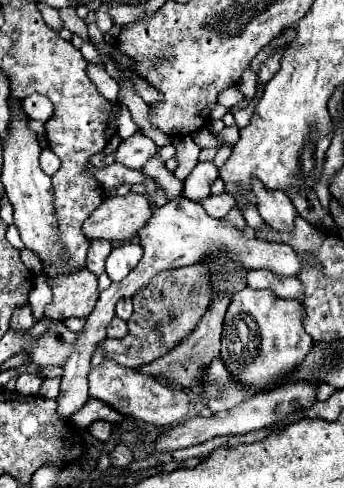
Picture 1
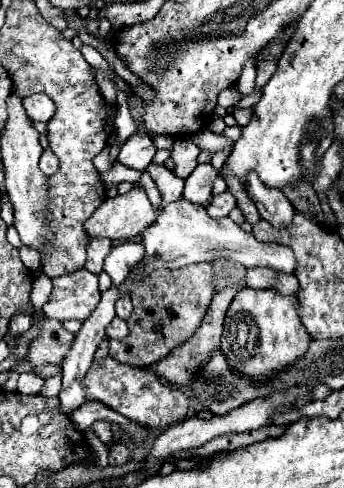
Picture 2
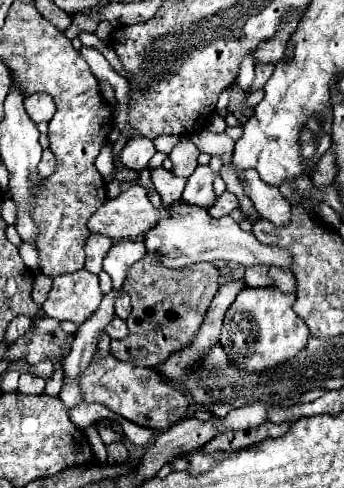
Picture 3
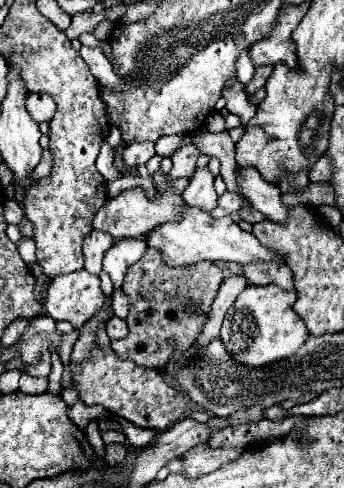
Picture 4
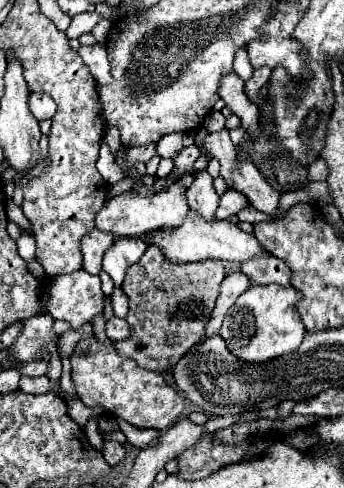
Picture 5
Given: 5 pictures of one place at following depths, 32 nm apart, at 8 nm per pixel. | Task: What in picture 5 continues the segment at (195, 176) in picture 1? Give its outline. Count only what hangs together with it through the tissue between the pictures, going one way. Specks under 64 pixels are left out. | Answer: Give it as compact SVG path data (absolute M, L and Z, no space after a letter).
M206 170L196 174L196 180L186 190L186 198L194 212L204 216L206 220L214 220L214 212L220 204L220 196L216 194L216 190L212 186L212 178L208 176Z

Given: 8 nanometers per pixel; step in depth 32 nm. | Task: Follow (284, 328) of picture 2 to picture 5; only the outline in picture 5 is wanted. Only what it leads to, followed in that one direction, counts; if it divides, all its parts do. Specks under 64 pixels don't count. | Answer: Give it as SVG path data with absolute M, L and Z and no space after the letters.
M250 286L236 300L236 310L228 310L220 328L220 336L226 340L228 348L244 362L264 362L282 354L292 354L302 344L306 332L300 314L294 308L300 298L300 292L296 292L292 286Z

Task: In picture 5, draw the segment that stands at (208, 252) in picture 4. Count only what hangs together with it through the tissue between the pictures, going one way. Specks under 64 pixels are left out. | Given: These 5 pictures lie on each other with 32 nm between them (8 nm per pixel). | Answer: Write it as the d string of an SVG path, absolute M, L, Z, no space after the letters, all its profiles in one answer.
M192 210L180 228L164 228L160 232L154 232L154 244L160 246L162 250L166 250L166 258L172 262L196 262L196 260L204 260L204 258L244 262L244 260L264 252L264 248L258 244L258 240L252 234L242 232L230 220L208 222L202 216L196 216L196 212L192 212Z

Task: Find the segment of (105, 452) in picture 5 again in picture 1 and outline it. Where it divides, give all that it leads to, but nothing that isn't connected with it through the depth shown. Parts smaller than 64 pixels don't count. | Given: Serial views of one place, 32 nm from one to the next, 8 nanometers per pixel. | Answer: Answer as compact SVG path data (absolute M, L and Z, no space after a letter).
M118 444L112 452L110 452L110 464L112 466L128 466L132 462L132 452L124 446L124 444Z

